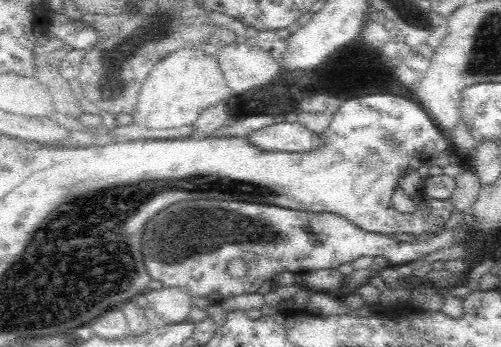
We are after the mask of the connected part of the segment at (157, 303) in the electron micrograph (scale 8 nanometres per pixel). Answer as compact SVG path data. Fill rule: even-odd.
M177 287L152 290L142 300L145 308L153 310L168 325L186 322L189 311L196 304L184 289Z

